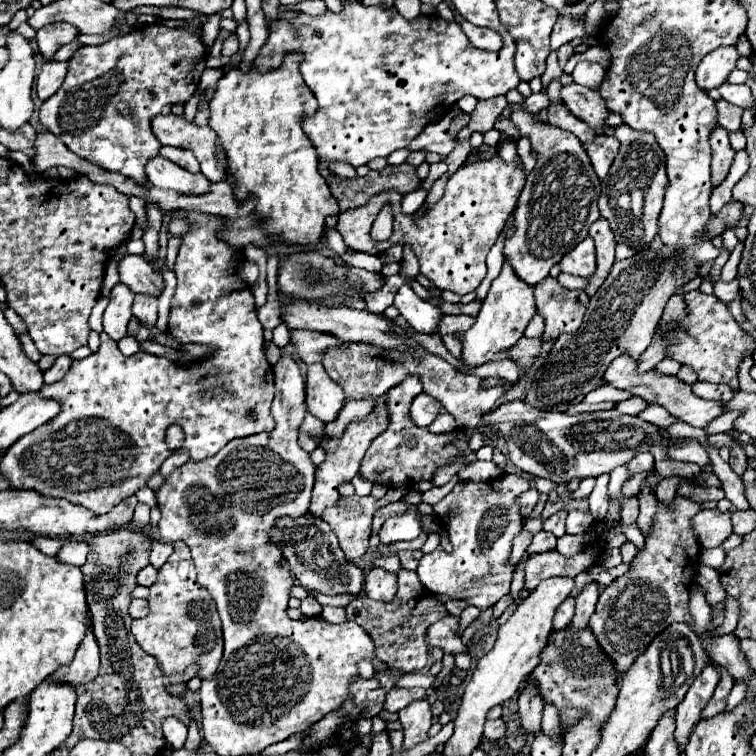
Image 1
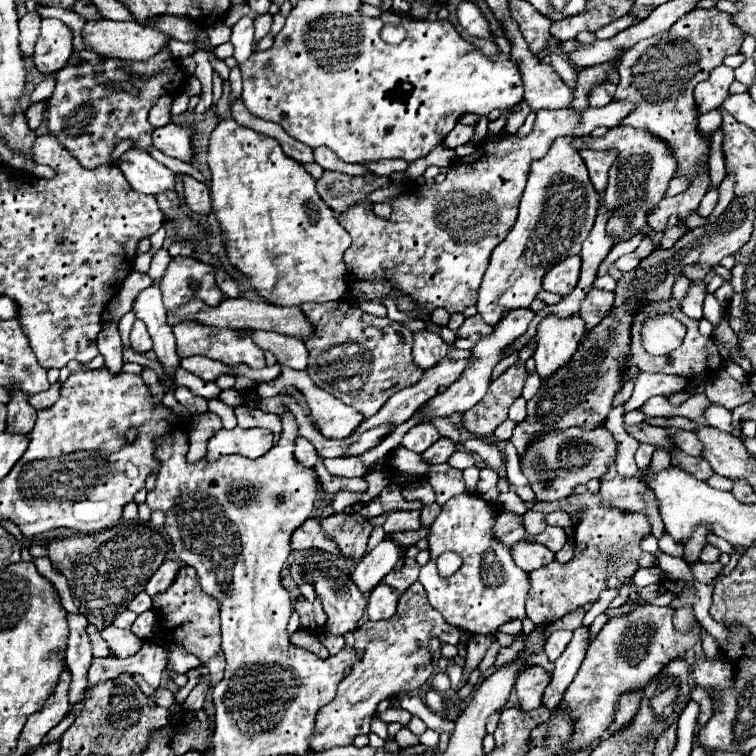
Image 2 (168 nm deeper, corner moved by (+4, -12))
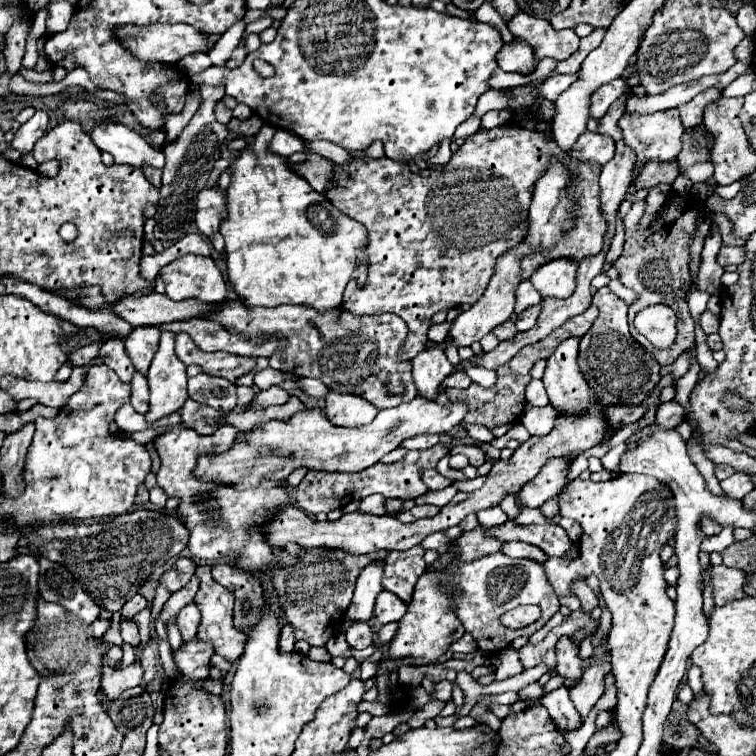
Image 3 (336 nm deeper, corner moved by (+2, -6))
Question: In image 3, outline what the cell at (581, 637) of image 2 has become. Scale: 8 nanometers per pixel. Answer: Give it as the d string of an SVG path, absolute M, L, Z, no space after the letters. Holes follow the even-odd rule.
M566 686L548 692L546 698L542 698L542 706L548 708L548 712L550 712L556 728L562 734L572 732L572 730L578 730L582 726L582 718L578 718L578 710L570 702L568 688Z

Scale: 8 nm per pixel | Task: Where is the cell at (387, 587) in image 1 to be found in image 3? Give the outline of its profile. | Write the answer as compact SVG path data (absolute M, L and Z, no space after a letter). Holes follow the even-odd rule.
M382 590L382 592L378 594L378 598L376 598L374 614L376 614L376 618L378 618L382 624L388 624L388 622L400 620L400 618L406 614L406 608L408 608L408 606L406 606L398 596L390 594L388 590Z

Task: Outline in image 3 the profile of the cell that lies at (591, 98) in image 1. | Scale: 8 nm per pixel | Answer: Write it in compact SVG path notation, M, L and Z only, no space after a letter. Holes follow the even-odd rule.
M510 42L506 46L502 46L502 50L496 54L496 62L498 62L498 68L502 68L504 72L530 72L532 70L532 62L534 62L534 56L532 56L532 50L526 42Z

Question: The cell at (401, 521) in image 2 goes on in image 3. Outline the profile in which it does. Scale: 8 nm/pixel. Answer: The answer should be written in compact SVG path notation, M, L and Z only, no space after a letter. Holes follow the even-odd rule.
M414 506L412 510L408 510L408 518L406 518L406 522L412 522L412 520L418 520L418 518L432 518L434 514L438 514L438 510L440 508L436 508L436 506Z

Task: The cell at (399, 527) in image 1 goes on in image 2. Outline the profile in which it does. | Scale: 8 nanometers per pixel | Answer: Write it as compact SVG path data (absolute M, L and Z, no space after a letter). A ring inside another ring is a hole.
M384 538L374 550L364 556L364 560L358 562L356 570L352 572L352 580L356 582L356 586L368 594L394 568L400 552L402 548L392 538Z

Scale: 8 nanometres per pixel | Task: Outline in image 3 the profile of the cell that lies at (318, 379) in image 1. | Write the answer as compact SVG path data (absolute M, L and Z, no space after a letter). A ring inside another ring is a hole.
M330 392L326 396L324 412L334 426L356 428L362 424L370 424L376 418L378 408L370 406L370 402L366 402L364 398L358 398L356 394L334 394L334 392Z

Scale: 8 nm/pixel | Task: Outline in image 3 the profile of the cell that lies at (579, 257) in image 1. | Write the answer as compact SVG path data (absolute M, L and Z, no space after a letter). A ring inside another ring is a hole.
M554 260L540 266L530 282L542 298L568 298L576 286L576 268L572 260Z

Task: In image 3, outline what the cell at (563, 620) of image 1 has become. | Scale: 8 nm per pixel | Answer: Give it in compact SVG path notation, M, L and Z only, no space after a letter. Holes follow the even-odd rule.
M560 638L556 648L556 672L568 680L578 680L582 676L582 666L578 658L578 646L570 638Z

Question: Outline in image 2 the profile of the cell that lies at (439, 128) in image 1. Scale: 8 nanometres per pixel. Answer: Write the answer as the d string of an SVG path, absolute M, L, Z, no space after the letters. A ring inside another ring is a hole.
M380 160L380 162L366 164L366 168L378 176L390 176L392 172L406 172L408 166L410 166L410 162L406 162L406 160Z

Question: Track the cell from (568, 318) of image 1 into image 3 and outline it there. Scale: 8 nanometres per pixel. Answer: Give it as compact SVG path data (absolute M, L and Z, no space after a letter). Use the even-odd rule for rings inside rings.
M578 338L564 340L548 358L544 386L556 414L582 416L592 406L592 396L578 368Z

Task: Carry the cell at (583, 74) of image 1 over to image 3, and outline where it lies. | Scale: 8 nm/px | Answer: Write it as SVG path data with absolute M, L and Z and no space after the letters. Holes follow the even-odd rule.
M616 78L606 86L600 86L598 90L594 90L590 98L590 118L596 118L596 120L602 118L610 108L610 104L624 92L624 88L626 88L626 82L622 78Z

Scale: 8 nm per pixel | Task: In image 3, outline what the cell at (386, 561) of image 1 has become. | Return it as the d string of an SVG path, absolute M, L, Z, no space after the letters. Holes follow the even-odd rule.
M358 622L358 624L352 624L352 626L348 628L348 632L346 632L346 640L348 640L348 644L350 644L352 648L362 650L362 648L366 648L366 646L372 644L374 636L372 636L372 630L370 630L368 624Z

